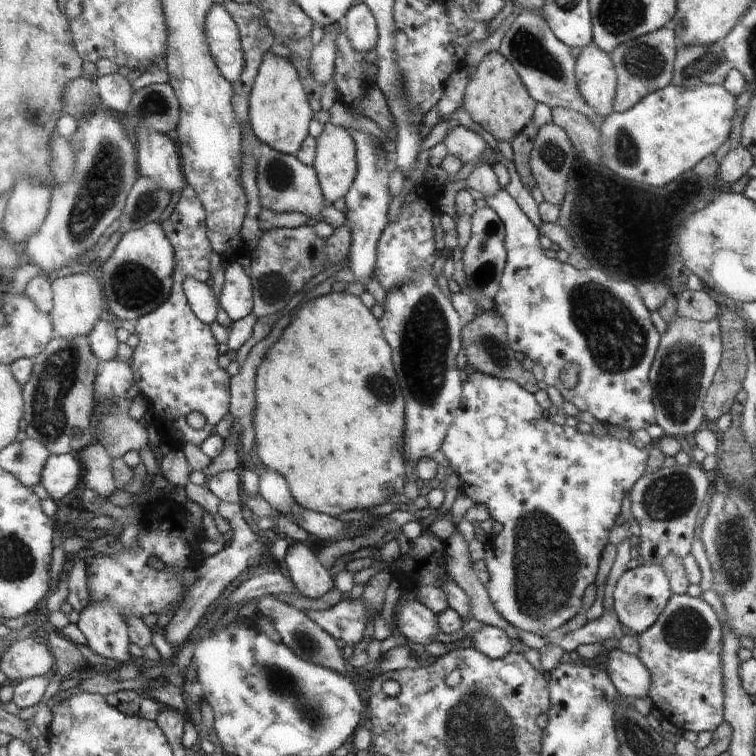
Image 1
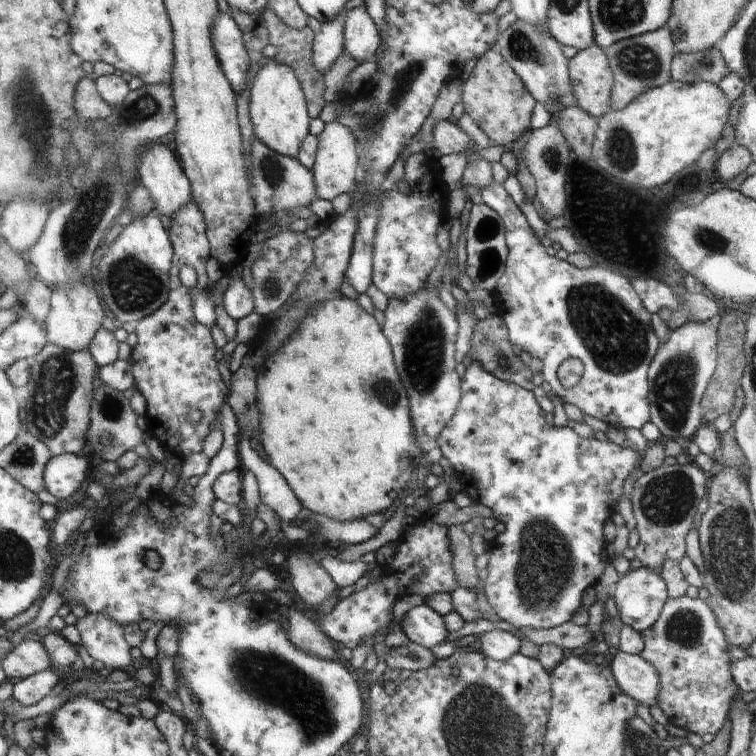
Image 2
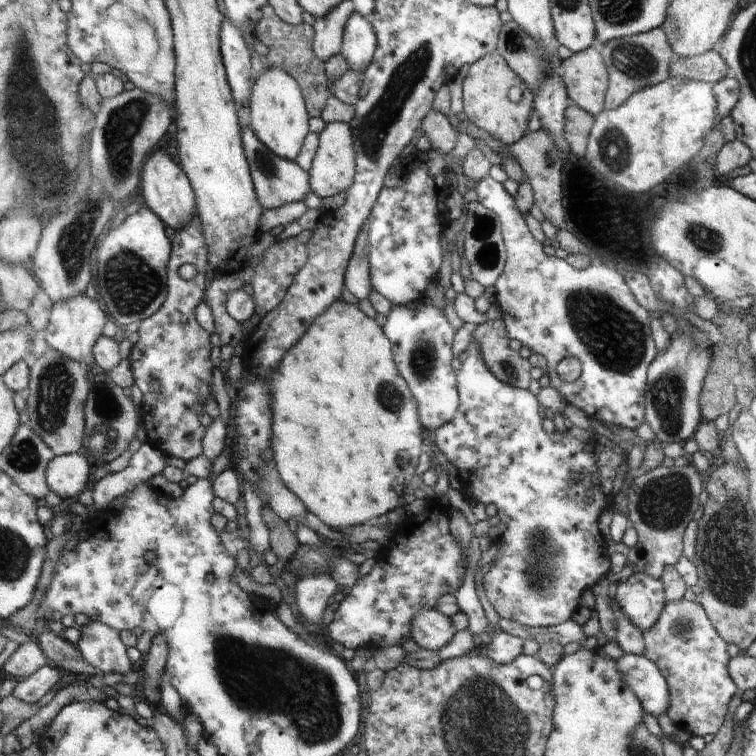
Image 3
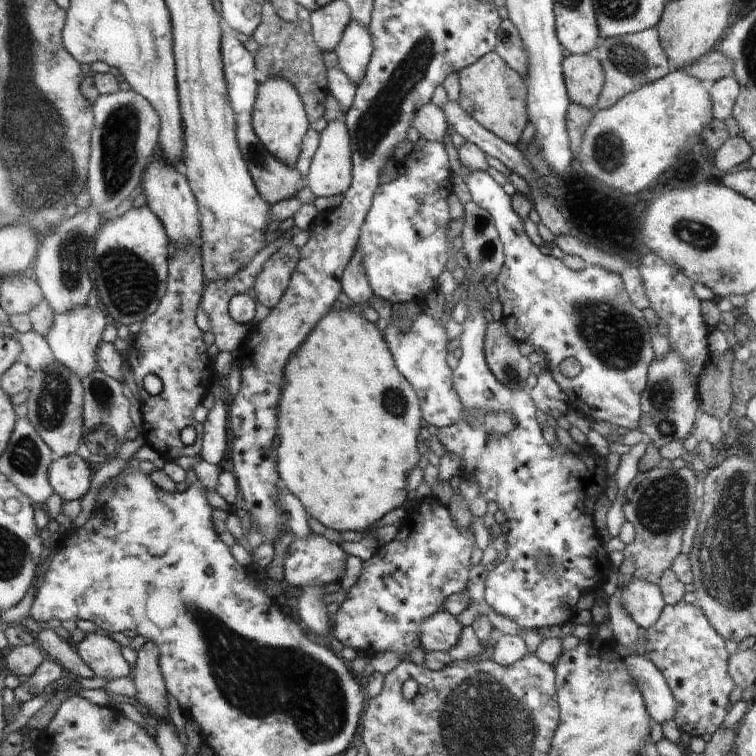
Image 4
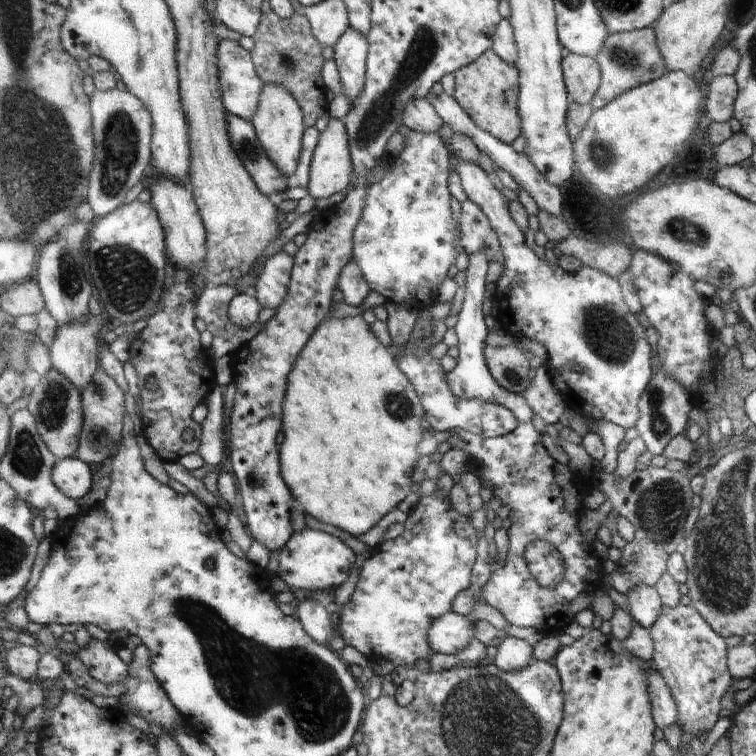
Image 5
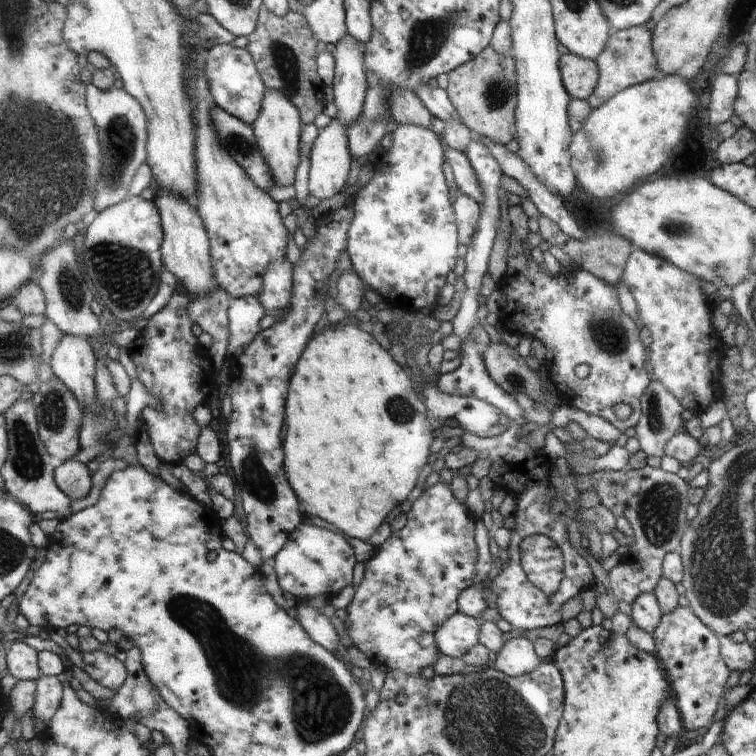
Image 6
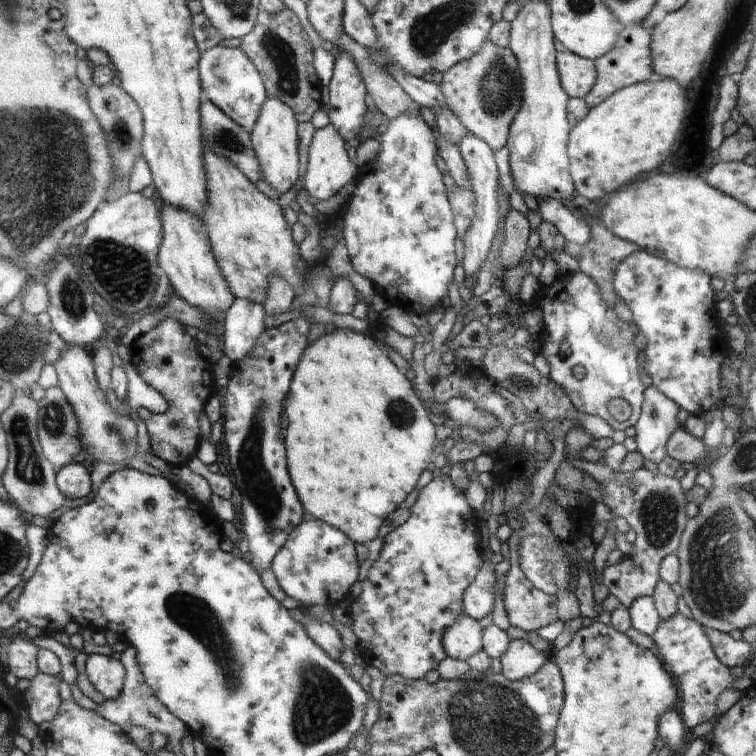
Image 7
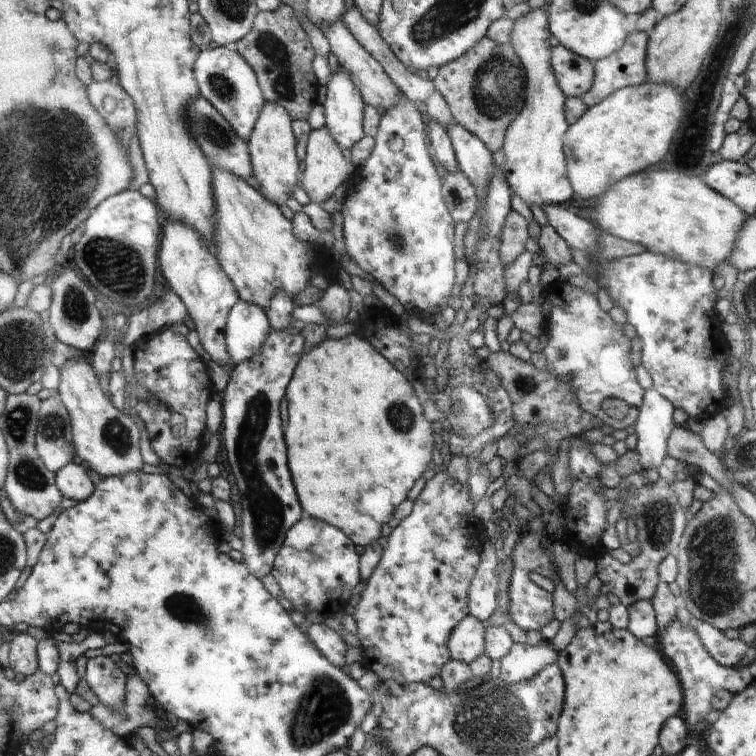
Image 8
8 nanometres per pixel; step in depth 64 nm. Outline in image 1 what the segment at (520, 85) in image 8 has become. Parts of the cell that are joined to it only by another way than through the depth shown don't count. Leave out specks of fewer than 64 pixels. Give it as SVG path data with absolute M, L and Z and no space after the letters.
M497 51L484 56L478 67L471 69L462 106L474 123L482 126L497 142L510 142L530 124L536 102L509 60Z

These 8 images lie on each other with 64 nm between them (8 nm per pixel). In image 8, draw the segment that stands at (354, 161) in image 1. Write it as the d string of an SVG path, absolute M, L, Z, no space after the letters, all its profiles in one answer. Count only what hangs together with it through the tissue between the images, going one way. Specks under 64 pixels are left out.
M323 127L312 129L308 135L306 154L303 162L302 182L300 186L307 192L312 204L319 205L321 202L330 202L342 186L346 186L350 175L356 170L350 158L346 158L346 150L342 150L331 132Z

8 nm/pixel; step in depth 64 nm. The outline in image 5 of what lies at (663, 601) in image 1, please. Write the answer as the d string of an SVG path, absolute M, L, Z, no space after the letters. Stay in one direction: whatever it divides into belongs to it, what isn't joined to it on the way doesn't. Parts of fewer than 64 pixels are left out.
M638 585L636 589L627 594L628 610L634 623L645 629L656 624L662 612L664 603L661 601L660 592L650 585Z

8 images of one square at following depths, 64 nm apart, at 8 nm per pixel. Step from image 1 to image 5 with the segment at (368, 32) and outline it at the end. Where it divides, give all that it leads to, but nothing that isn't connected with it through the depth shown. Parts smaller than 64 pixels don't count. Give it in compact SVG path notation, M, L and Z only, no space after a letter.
M349 27L349 29L346 30L346 32L338 39L338 42L335 44L333 49L335 50L333 60L337 64L341 82L350 100L350 106L352 106L351 102L359 95L359 92L365 88L366 84L365 72L367 69L367 56L369 49L368 41L366 40L366 37L357 33L357 30Z

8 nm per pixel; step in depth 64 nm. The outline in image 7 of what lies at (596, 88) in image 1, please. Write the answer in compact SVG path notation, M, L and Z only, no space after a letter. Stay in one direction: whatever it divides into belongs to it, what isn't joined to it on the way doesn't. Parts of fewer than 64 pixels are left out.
M572 51L557 52L557 69L561 85L570 97L586 98L597 82L596 62Z

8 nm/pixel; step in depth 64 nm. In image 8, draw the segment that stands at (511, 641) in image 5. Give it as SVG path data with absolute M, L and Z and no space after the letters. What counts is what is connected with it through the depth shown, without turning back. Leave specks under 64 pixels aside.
M550 641L535 647L514 643L508 654L501 660L499 678L506 685L530 679L545 666L554 663L557 653Z

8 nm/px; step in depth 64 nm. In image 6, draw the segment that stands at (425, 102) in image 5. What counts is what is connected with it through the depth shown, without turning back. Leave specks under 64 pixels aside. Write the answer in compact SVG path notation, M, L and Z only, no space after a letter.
M391 91L387 97L391 98L387 104L393 110L394 120L400 125L408 123L419 127L430 126L433 114L415 92Z

